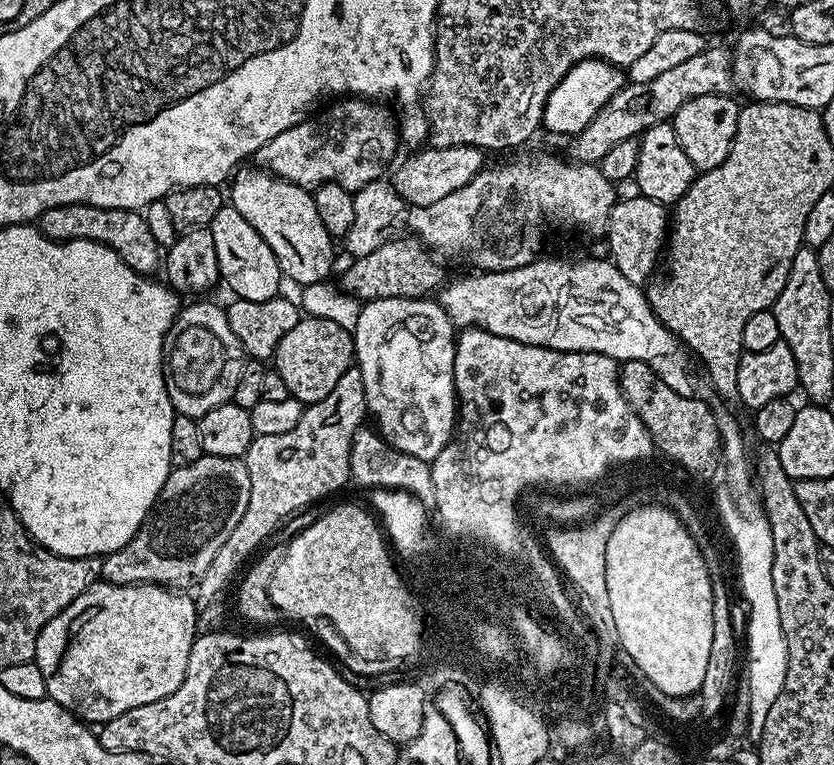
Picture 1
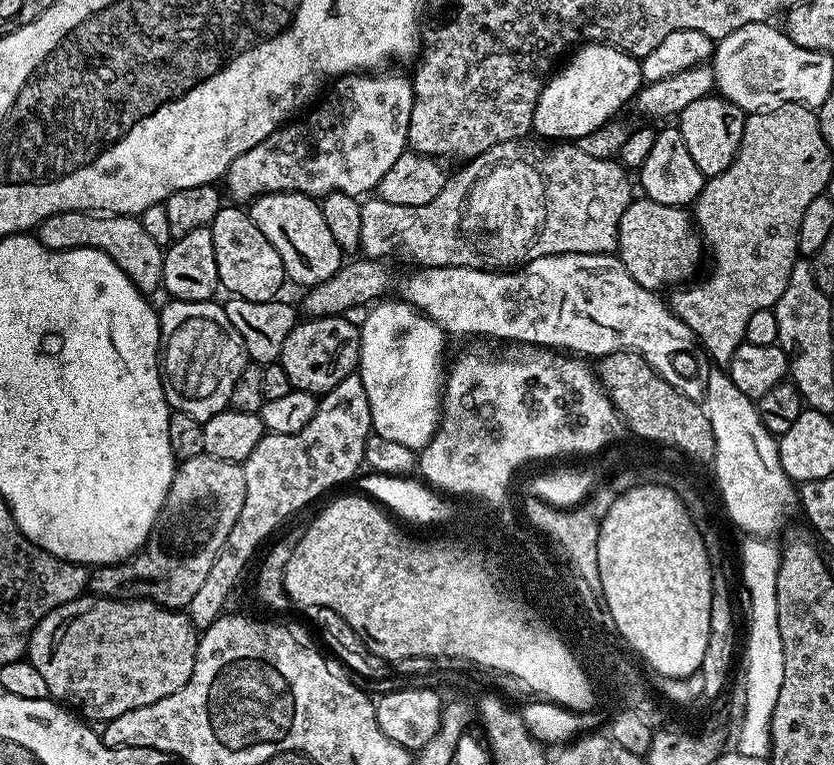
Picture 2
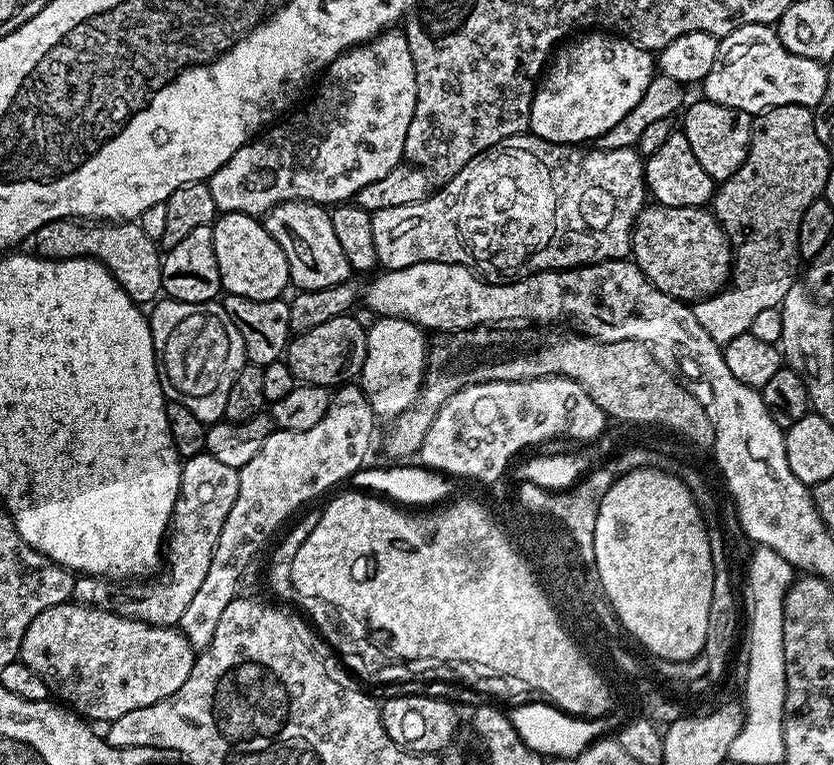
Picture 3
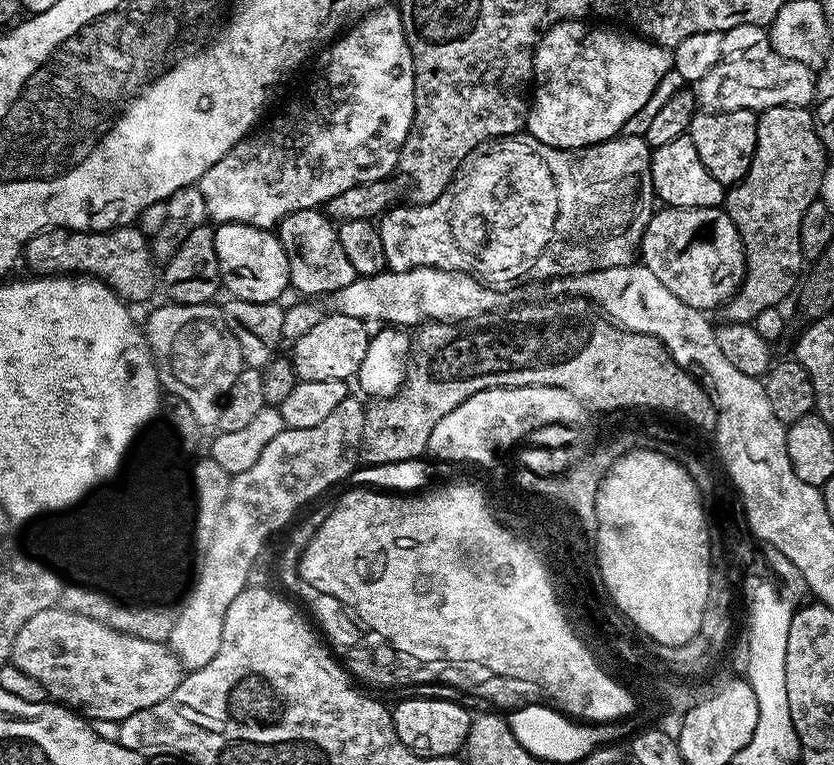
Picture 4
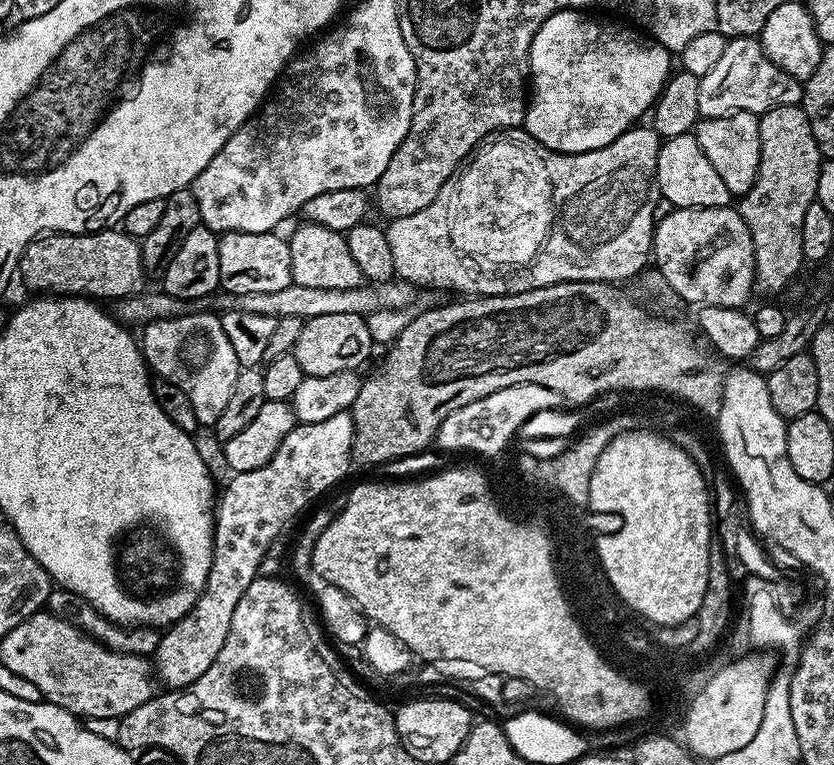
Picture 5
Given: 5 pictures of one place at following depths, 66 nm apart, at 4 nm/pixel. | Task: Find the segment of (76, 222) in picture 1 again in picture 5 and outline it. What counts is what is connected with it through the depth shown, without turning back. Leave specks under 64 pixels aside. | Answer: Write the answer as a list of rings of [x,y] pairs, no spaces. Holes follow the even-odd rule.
[[[123,230],[83,232],[81,236],[45,234],[33,240],[24,251],[18,276],[24,279],[32,294],[87,296],[101,301],[117,301],[145,291],[146,273],[140,246],[141,241],[137,237]]]

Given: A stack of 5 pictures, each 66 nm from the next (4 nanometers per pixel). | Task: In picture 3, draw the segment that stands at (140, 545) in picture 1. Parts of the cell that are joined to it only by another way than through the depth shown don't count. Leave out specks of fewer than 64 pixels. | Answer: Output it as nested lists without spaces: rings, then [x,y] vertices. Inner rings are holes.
[[[202,451],[197,456],[187,457],[180,469],[175,515],[166,533],[168,569],[161,574],[160,580],[132,580],[123,584],[120,580],[107,580],[101,574],[80,574],[74,582],[72,600],[154,626],[170,628],[179,625],[182,614],[186,614],[194,594],[198,594],[210,570],[210,558],[214,558],[218,534],[222,534],[226,514],[230,514],[230,506],[234,506],[234,498],[238,498],[239,477],[239,468],[225,466],[209,452]]]

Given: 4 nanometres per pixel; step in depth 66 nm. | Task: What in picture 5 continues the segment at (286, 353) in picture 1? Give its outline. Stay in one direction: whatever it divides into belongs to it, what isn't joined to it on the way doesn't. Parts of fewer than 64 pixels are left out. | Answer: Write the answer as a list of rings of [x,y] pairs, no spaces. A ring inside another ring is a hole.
[[[318,314],[318,318],[305,320],[302,334],[292,348],[292,355],[298,358],[305,376],[326,378],[326,374],[355,372],[363,369],[368,355],[374,350],[365,317],[358,314]]]

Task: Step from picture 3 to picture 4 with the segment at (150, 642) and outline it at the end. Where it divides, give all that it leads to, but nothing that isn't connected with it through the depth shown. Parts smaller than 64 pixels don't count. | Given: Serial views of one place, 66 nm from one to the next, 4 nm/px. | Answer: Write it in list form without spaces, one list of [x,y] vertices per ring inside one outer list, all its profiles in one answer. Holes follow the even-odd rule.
[[[59,606],[34,614],[34,618],[18,630],[18,638],[14,638],[12,643],[10,663],[30,674],[30,678],[38,678],[38,682],[46,686],[49,701],[62,704],[92,722],[119,722],[130,718],[130,714],[138,714],[138,710],[158,706],[162,698],[170,698],[170,694],[174,694],[182,679],[180,659],[167,643],[146,642],[146,638],[134,638],[130,634],[110,630],[110,626],[94,622],[94,618],[85,618]]]

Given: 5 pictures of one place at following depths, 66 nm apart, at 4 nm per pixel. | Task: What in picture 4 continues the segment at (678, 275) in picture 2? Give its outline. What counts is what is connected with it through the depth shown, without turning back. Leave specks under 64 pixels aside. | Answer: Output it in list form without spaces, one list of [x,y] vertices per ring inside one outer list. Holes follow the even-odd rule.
[[[664,206],[653,211],[650,222],[642,234],[638,256],[648,267],[650,274],[654,274],[654,278],[658,278],[658,282],[662,282],[662,286],[666,286],[670,294],[674,294],[674,298],[682,298],[686,306],[694,306],[701,310],[716,307],[719,309],[727,304],[729,298],[740,289],[740,284],[744,281],[742,238],[723,207],[669,208]]]

